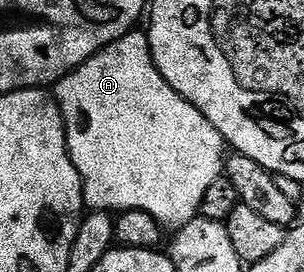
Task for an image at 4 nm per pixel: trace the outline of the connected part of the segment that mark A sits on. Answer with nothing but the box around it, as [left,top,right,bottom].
[52,30,224,230]

